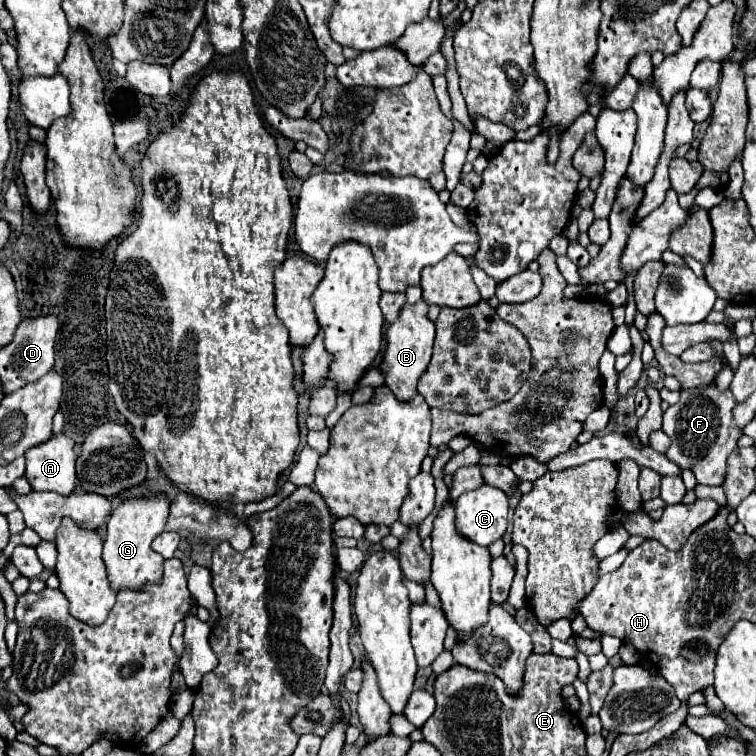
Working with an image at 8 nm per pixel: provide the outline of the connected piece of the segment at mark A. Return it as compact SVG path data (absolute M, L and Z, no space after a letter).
M60 433L50 441L26 451L26 479L32 491L54 491L70 495L76 487L76 445Z

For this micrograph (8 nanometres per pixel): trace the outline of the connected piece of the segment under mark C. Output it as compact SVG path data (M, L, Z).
M492 485L468 491L454 501L456 531L488 547L506 533L508 523L508 495Z

